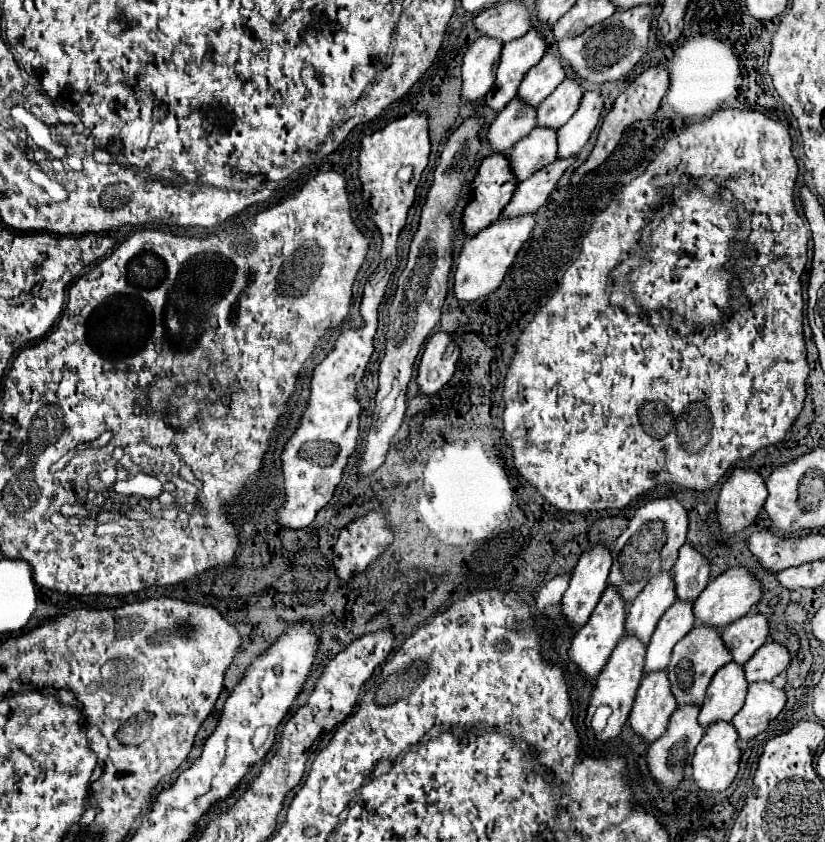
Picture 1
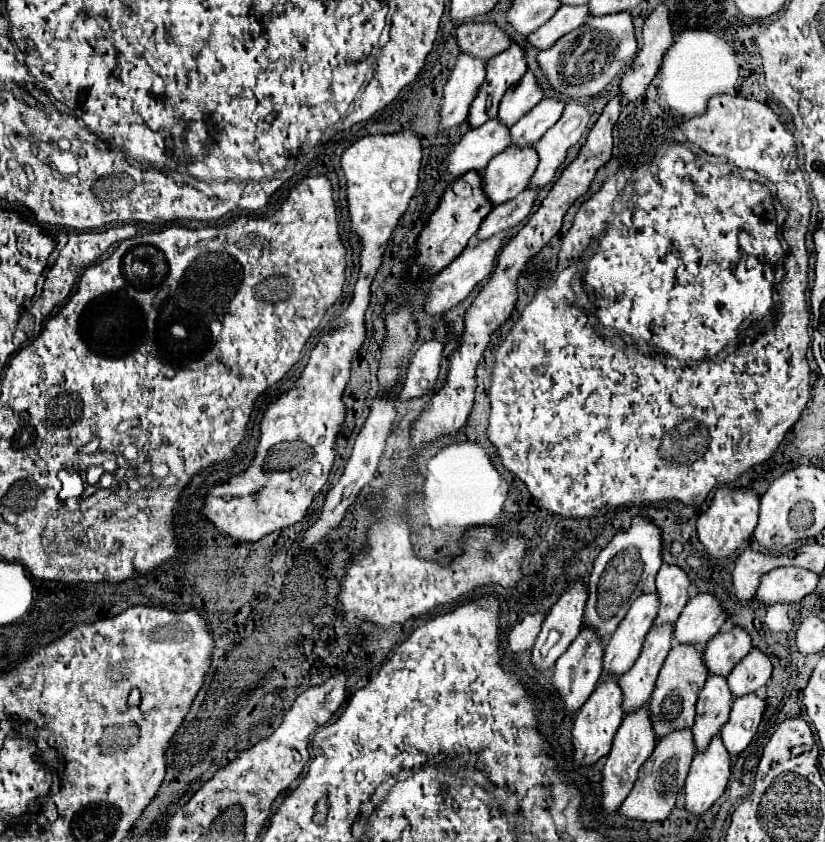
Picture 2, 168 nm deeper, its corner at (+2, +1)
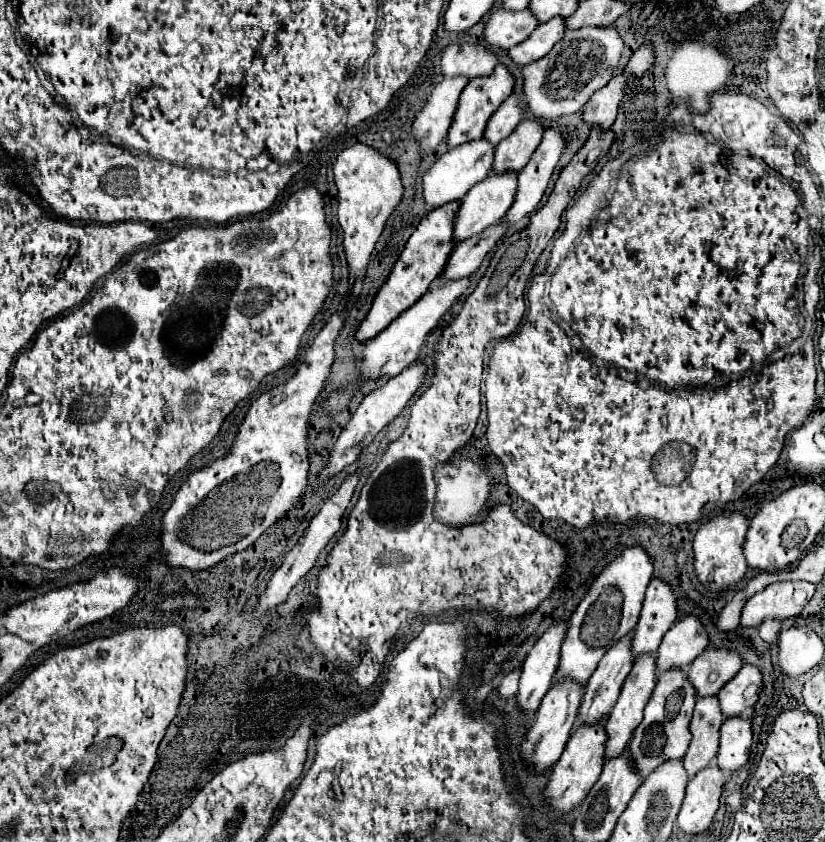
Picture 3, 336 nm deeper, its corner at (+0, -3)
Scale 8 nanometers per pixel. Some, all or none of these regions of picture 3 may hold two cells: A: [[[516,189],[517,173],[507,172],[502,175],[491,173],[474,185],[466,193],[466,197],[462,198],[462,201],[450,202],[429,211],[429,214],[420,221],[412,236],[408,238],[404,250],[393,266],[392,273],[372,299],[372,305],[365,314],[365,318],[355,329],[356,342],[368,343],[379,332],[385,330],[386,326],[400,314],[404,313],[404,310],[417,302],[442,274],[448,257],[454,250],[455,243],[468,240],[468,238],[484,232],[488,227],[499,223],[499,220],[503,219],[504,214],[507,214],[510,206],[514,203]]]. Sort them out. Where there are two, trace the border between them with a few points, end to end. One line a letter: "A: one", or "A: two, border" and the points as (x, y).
A: two, border (460, 201), (454, 212), (452, 224), (453, 233), (451, 240), (454, 243)

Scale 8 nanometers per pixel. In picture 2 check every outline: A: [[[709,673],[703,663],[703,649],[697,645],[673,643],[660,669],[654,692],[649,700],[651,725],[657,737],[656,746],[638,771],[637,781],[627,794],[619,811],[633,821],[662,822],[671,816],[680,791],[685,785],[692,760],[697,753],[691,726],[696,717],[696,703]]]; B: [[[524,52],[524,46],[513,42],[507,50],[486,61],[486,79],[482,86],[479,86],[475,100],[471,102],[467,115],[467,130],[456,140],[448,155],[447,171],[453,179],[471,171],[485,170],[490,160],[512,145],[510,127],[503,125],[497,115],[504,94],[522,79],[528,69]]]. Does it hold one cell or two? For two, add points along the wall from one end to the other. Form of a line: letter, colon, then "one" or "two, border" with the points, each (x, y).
A: two, border (690, 727), (673, 729), (665, 736), (657, 739)
B: two, border (496, 117), (491, 117), (482, 125), (467, 128)

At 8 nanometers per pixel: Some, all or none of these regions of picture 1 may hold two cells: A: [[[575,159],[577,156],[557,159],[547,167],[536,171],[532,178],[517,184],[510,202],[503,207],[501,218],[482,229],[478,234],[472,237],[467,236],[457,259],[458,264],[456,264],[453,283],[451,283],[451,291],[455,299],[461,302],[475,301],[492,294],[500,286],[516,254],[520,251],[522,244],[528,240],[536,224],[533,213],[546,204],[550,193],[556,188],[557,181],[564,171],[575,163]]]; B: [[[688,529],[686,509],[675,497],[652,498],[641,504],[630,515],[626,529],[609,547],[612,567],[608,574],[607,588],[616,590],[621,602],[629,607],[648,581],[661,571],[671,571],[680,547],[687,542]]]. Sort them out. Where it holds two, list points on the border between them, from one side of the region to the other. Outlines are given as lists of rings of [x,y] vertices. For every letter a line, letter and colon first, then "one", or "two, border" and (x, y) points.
A: two, border (532, 214), (516, 216), (501, 218)
B: one

